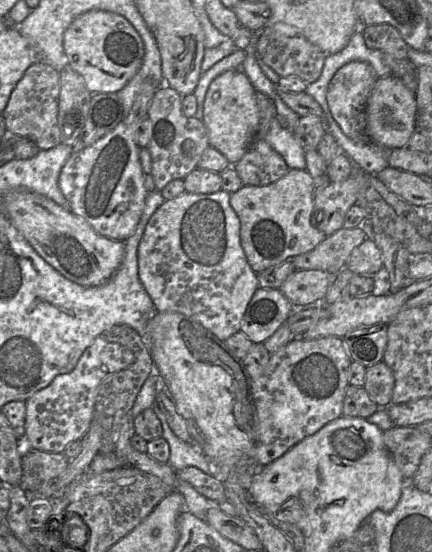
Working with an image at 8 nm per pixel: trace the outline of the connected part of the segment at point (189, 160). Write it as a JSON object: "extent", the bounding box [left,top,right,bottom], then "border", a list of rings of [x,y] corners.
{"extent":[147,85,209,191],"border":[[[161,85],[149,105],[151,139],[147,150],[151,156],[152,177],[157,191],[161,191],[172,180],[183,180],[198,167],[203,152],[209,147],[208,134],[203,121],[194,116],[186,117],[182,113],[182,97],[173,88]]]}

